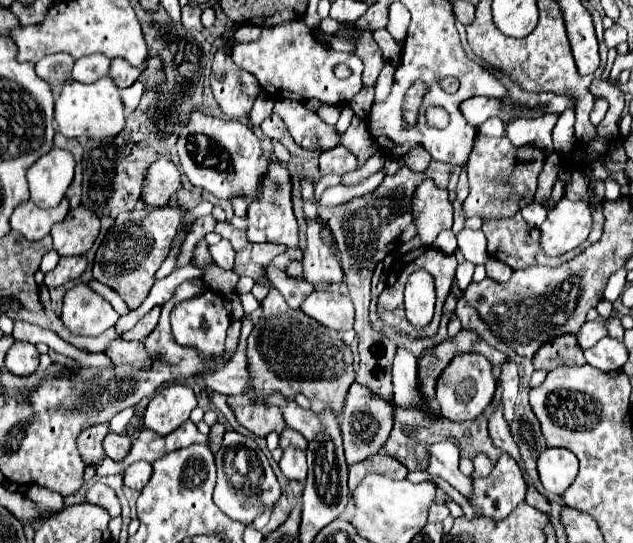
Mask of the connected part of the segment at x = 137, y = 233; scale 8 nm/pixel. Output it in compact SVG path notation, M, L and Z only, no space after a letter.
M169 204L155 210L133 210L117 216L113 228L105 236L105 242L101 242L97 250L93 278L113 288L127 302L127 306L135 310L147 298L155 282L155 272L169 254L183 212L185 208L181 208L179 204Z

